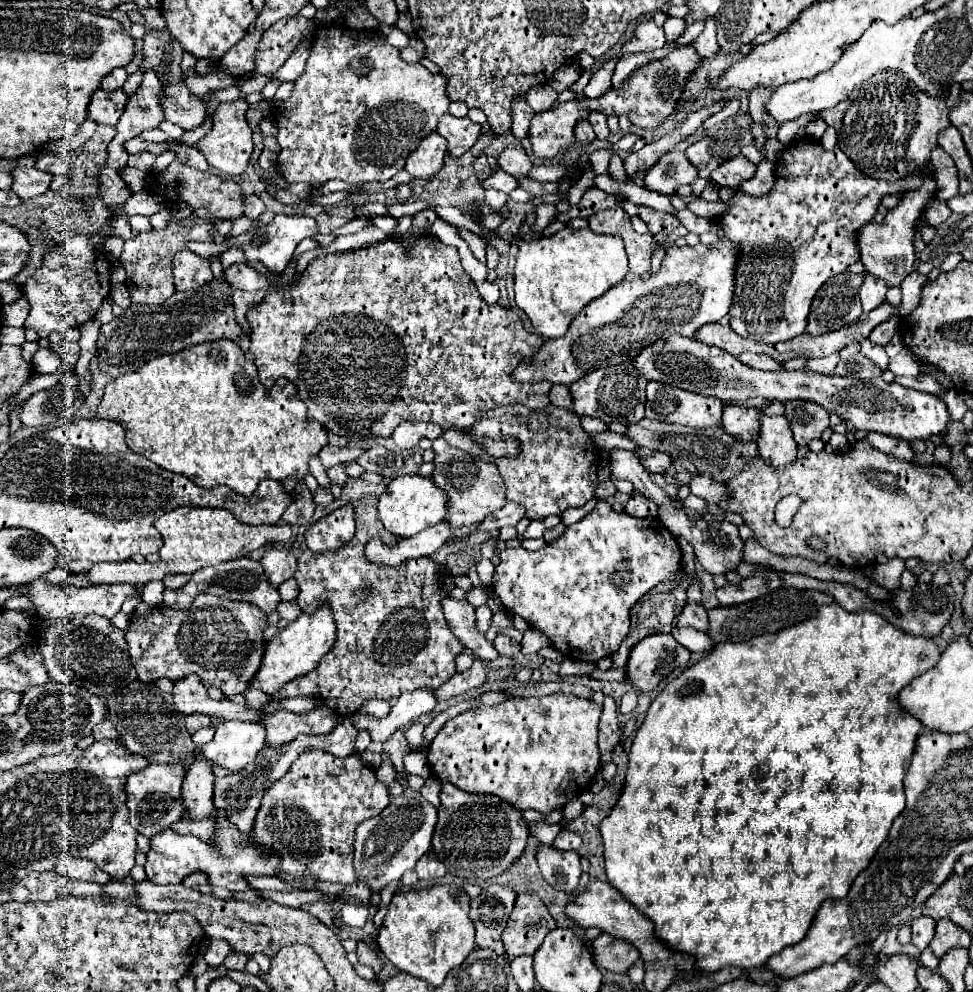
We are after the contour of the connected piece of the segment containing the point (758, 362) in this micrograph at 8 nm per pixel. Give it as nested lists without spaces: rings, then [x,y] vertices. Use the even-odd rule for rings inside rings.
[[[744,352],[738,356],[740,362],[744,362],[746,366],[758,368],[758,370],[782,370],[782,364],[776,362],[774,358],[768,358],[766,354],[754,354],[754,352]]]

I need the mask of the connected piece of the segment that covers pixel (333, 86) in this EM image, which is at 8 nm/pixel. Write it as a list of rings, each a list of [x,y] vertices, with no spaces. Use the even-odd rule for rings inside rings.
[[[322,24],[316,30],[310,58],[302,76],[294,82],[292,96],[276,108],[278,122],[278,170],[286,174],[288,184],[304,182],[322,186],[328,180],[344,180],[352,186],[370,180],[388,180],[400,170],[412,150],[438,126],[440,116],[448,112],[448,80],[432,74],[422,64],[408,64],[400,58],[398,48],[390,46],[378,32],[350,30],[346,26]]]

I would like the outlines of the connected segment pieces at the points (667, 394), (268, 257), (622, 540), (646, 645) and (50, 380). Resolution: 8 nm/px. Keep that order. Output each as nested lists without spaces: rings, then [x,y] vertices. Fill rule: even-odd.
[[[648,382],[646,418],[690,428],[722,426],[724,404],[718,398],[704,398],[660,382]]]
[[[274,216],[274,220],[266,226],[256,226],[252,230],[248,230],[246,234],[238,236],[238,238],[230,238],[230,242],[236,242],[238,248],[244,250],[248,262],[260,262],[264,264],[268,270],[282,274],[296,250],[296,246],[300,244],[300,240],[304,240],[306,236],[318,234],[318,224],[312,216]]]
[[[598,500],[596,508],[584,516],[578,524],[566,528],[566,532],[536,552],[524,548],[506,548],[500,552],[500,564],[496,566],[492,586],[502,604],[512,614],[520,614],[528,624],[548,634],[552,646],[566,658],[598,662],[614,654],[630,630],[632,606],[656,584],[674,582],[682,570],[682,554],[676,538],[664,528],[658,518],[636,518],[626,512],[616,512],[608,502]]]
[[[652,634],[644,640],[640,640],[634,650],[630,652],[628,658],[628,680],[634,684],[636,690],[640,692],[650,692],[654,690],[662,678],[666,678],[674,668],[688,664],[690,660],[690,650],[684,648],[682,644],[678,644],[672,634]]]
[[[56,372],[56,374],[48,374],[48,376],[34,373],[17,393],[17,403],[24,401],[40,390],[46,390],[46,388],[54,386],[54,384],[60,380],[60,376],[62,376],[60,372]]]

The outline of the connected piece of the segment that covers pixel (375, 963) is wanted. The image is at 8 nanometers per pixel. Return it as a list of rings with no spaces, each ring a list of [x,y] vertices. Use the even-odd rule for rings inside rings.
[[[358,942],[358,950],[356,950],[356,954],[358,954],[358,962],[360,964],[366,964],[366,966],[370,966],[376,974],[380,972],[380,966],[382,966],[382,962],[380,962],[380,958],[378,958],[378,954],[374,952],[374,950],[370,950],[364,942]]]

